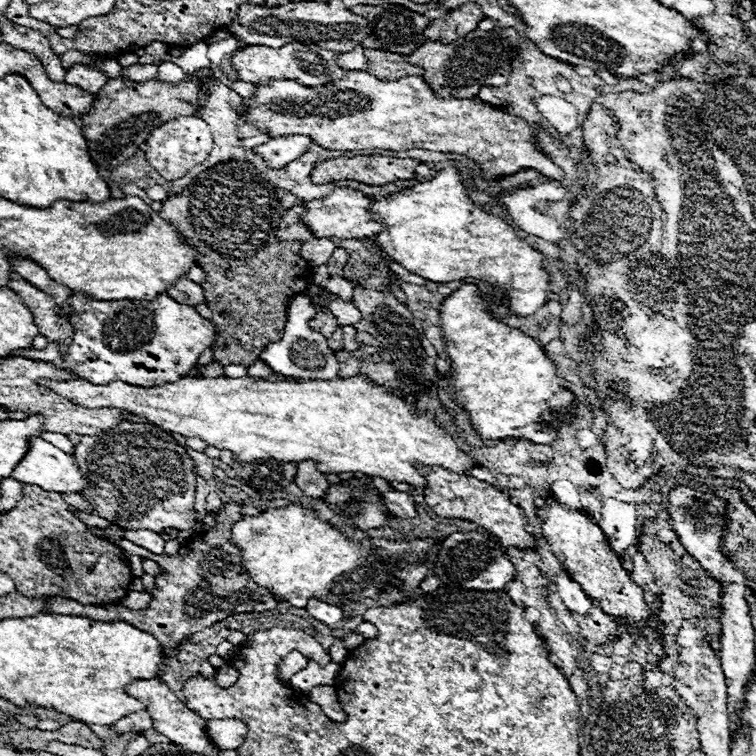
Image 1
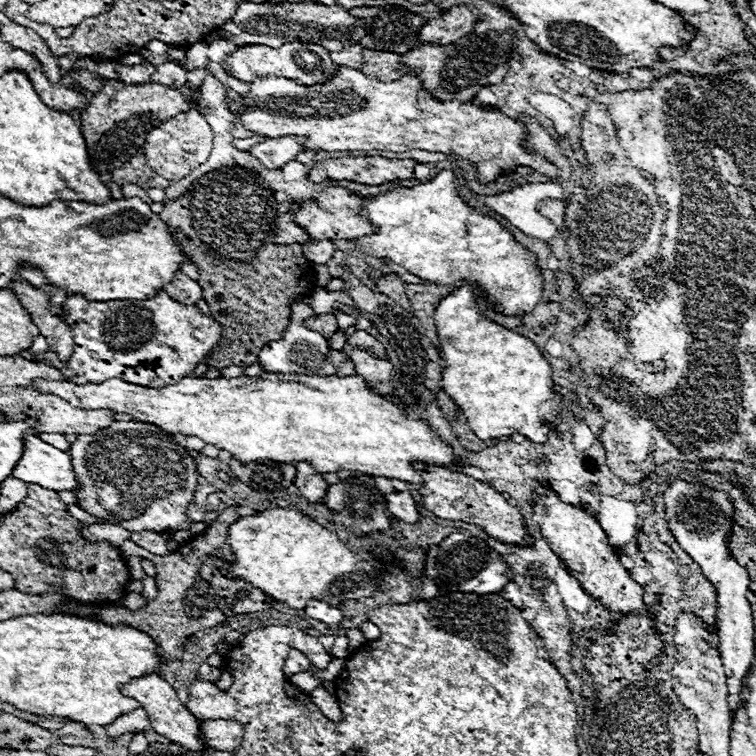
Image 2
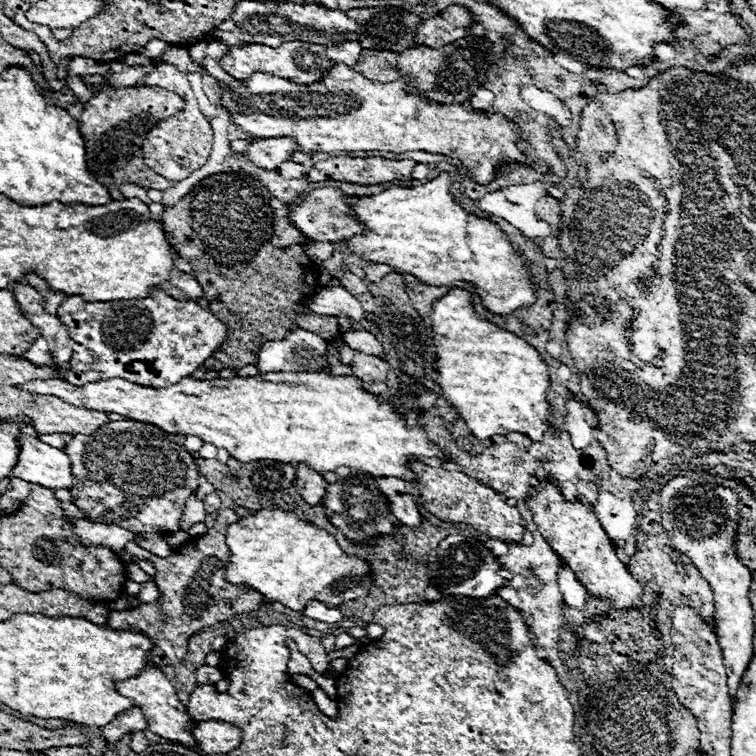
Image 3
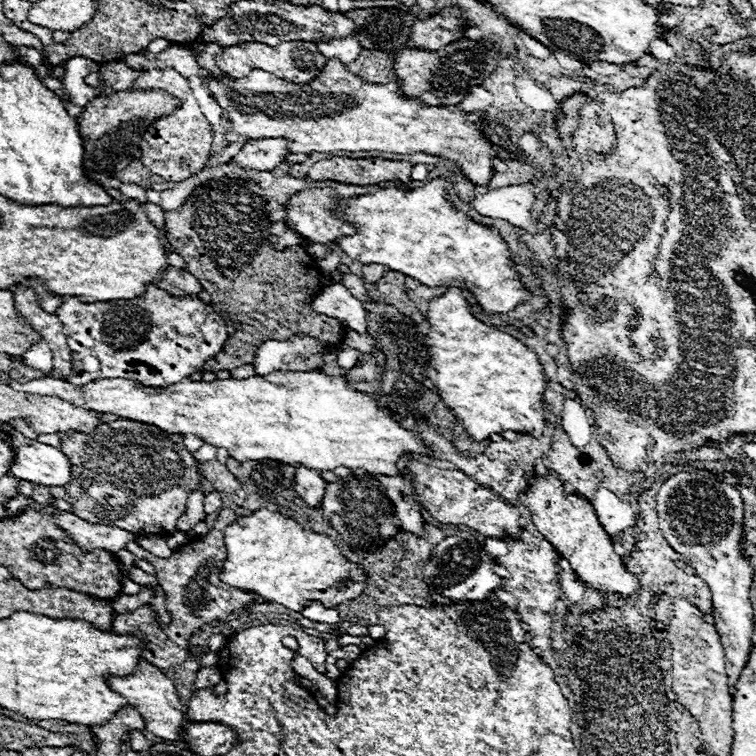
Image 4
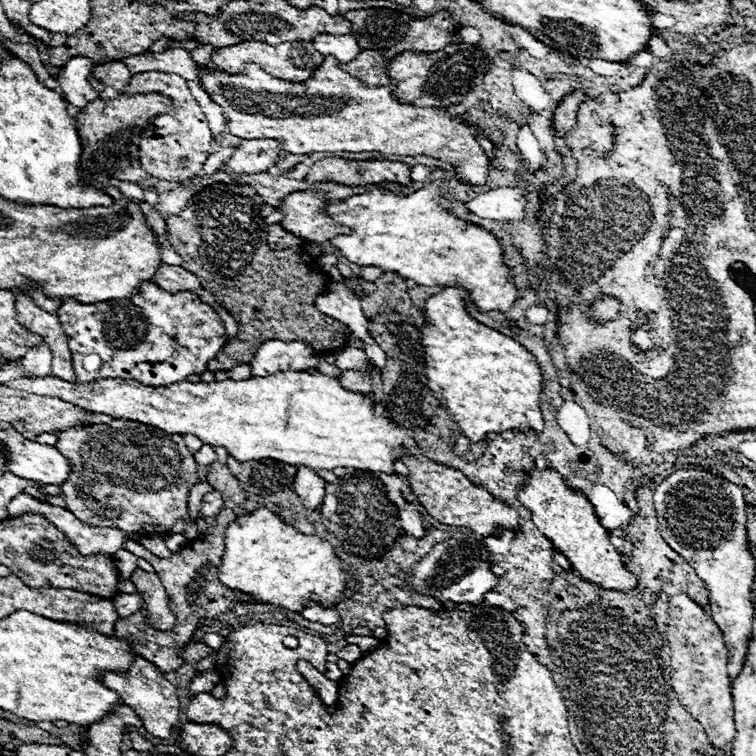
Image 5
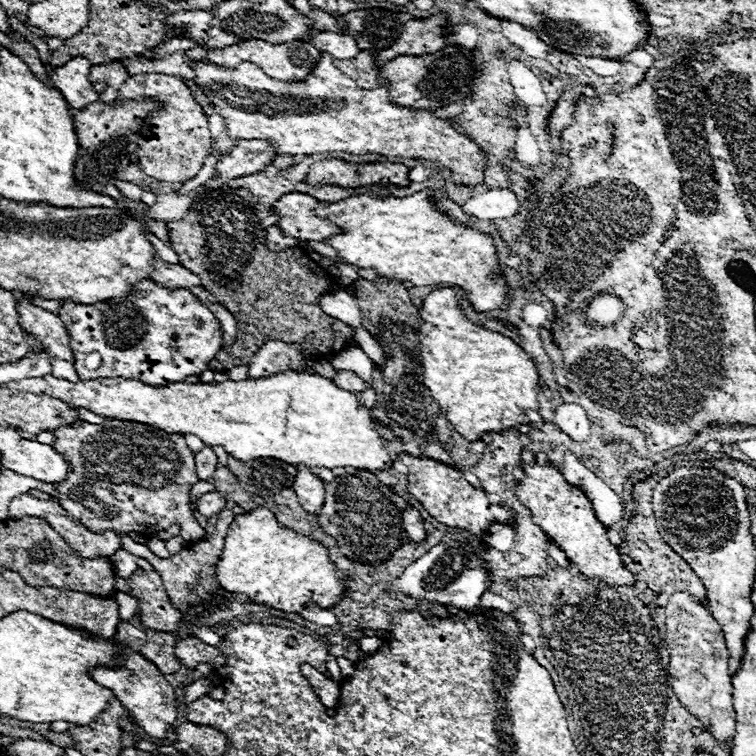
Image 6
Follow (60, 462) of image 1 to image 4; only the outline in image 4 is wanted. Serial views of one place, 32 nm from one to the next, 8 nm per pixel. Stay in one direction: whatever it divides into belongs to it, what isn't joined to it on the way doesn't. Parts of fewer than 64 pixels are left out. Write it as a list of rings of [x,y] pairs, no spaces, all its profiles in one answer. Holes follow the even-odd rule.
[[[20,432],[12,434],[16,458],[10,474],[40,486],[66,486],[70,484],[70,460],[58,448],[26,438]]]

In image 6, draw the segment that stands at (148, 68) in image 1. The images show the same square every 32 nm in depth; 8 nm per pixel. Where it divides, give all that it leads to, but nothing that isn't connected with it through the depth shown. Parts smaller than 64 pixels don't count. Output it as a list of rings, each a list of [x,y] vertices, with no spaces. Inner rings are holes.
[[[110,62],[110,64],[102,64],[102,66],[92,66],[88,80],[104,84],[106,88],[104,88],[104,92],[100,92],[100,100],[112,102],[120,90],[120,86],[126,82],[126,78],[130,78],[128,70],[120,62]]]

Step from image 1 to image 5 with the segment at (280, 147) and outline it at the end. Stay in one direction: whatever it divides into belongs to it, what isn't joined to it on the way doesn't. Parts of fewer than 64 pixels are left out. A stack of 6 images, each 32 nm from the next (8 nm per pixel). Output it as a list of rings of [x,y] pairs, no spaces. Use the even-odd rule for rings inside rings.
[[[242,140],[234,156],[224,162],[224,168],[228,168],[230,172],[264,172],[276,166],[280,156],[282,156],[282,150],[278,150],[278,142]]]

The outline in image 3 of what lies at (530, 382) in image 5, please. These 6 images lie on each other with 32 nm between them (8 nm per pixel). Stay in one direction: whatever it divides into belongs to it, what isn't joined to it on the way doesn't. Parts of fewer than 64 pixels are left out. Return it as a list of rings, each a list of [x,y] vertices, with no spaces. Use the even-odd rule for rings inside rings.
[[[452,288],[434,302],[430,314],[434,326],[432,346],[436,350],[438,386],[446,400],[458,410],[478,440],[520,432],[540,442],[552,424],[554,412],[546,400],[550,388],[548,364],[524,338],[482,320],[466,288]]]

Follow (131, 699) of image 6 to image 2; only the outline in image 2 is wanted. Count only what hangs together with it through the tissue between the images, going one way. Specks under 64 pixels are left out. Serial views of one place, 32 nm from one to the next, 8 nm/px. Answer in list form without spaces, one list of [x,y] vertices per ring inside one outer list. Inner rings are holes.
[[[160,674],[134,678],[134,680],[130,680],[126,686],[122,686],[122,692],[142,704],[142,708],[148,712],[148,718],[150,718],[150,722],[152,722],[152,730],[156,730],[158,734],[166,736],[166,738],[172,740],[174,744],[180,744],[180,746],[186,748],[186,750],[208,754],[208,750],[206,750],[206,746],[204,746],[204,742],[202,742],[202,738],[200,738],[202,720],[198,720],[198,718],[194,718],[194,714],[190,714],[190,710],[178,700],[174,688],[168,686],[168,682],[166,682]]]

